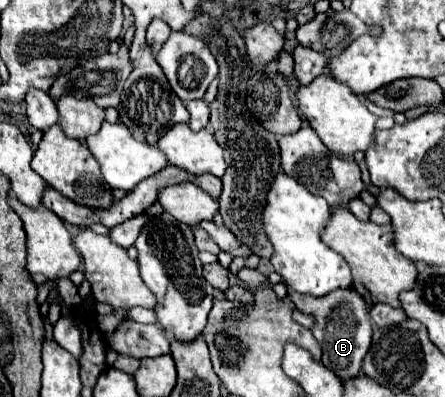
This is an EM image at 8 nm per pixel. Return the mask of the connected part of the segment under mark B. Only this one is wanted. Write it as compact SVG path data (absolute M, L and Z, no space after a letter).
M339 289L329 293L327 297L311 297L311 295L301 295L289 291L293 303L301 313L313 315L315 317L315 327L311 333L319 341L323 349L323 365L329 367L341 381L361 377L361 363L365 359L365 353L369 351L371 345L371 321L367 317L367 305L363 297L355 289Z

